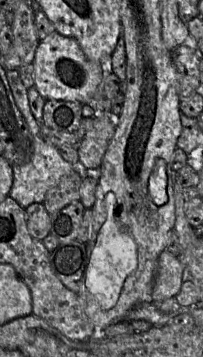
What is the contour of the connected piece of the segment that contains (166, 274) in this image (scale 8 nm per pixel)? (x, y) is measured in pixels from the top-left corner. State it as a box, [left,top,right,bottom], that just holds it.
[152,250,184,304]

